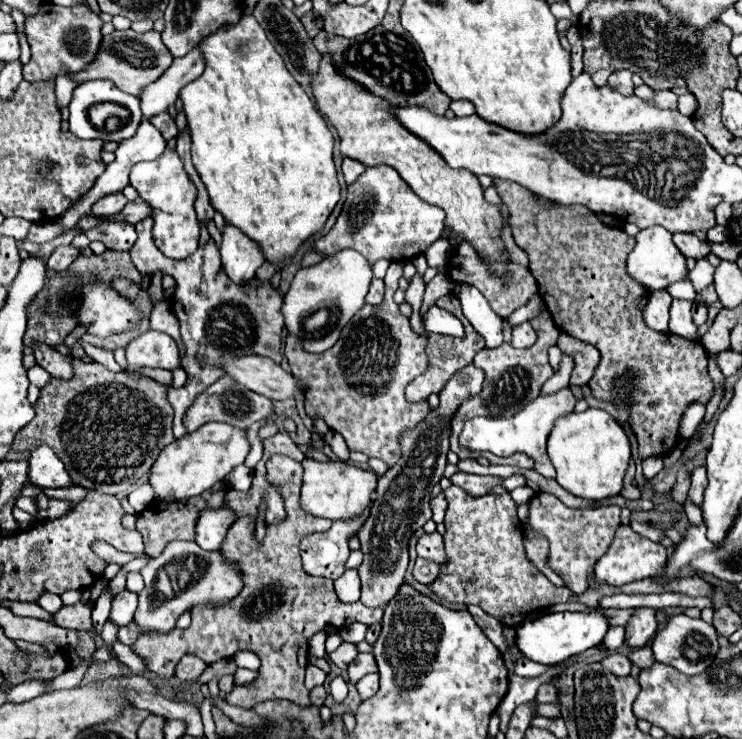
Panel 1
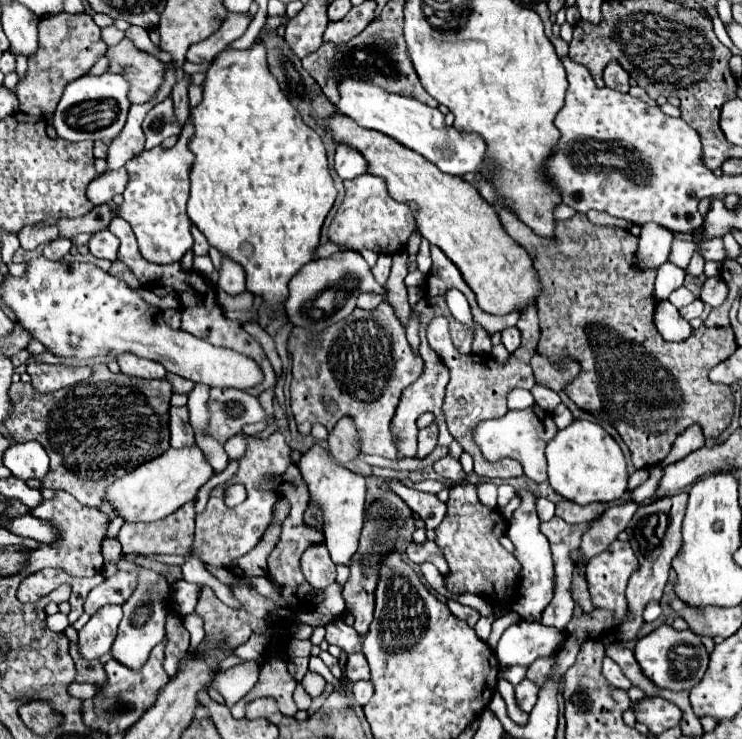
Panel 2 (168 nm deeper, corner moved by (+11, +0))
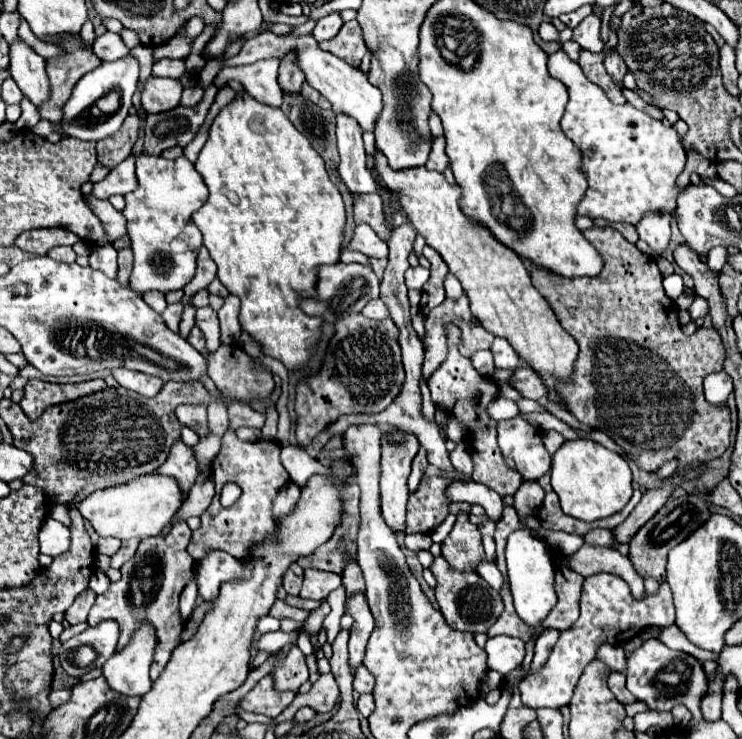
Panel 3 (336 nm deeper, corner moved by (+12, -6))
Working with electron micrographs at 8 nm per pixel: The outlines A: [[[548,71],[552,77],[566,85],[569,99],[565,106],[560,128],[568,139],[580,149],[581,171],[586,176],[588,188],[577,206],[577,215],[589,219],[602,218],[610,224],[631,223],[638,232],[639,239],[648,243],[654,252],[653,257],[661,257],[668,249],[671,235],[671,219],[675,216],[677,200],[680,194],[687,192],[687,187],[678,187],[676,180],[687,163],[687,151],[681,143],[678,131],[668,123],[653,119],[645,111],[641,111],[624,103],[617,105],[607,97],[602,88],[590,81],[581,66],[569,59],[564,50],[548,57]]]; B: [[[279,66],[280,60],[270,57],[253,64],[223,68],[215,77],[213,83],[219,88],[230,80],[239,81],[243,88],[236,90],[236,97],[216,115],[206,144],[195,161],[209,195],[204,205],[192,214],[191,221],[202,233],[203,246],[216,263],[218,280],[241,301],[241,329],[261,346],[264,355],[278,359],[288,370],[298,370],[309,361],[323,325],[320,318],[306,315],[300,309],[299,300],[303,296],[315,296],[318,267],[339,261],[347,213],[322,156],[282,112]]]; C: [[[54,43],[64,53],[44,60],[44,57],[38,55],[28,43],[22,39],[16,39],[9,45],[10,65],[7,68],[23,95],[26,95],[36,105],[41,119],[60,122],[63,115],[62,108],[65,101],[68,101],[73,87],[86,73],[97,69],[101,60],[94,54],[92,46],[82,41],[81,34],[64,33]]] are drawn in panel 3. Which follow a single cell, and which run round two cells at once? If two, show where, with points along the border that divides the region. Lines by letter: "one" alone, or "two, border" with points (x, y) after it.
A: two, border (672, 216), (648, 212), (634, 225)
B: two, border (242, 88), (261, 102), (280, 108)
C: two, border (46, 60), (44, 70), (49, 85), (48, 95), (37, 108)

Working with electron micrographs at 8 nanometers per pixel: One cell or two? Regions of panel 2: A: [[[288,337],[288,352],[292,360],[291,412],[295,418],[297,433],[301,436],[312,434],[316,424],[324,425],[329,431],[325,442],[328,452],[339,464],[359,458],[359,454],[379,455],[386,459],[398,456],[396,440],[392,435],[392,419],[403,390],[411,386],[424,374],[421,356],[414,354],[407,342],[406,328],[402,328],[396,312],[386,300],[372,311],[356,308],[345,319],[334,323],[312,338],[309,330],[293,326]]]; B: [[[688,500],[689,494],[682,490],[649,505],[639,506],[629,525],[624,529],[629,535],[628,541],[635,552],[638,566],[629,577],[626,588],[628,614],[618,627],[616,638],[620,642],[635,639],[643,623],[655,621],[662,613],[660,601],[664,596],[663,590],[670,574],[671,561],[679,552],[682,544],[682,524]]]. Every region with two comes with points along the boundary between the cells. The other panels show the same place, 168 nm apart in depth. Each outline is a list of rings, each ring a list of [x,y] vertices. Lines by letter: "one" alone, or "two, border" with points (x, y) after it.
A: two, border (329, 432), (343, 416), (347, 416), (356, 426), (357, 441), (362, 452)
B: two, border (659, 602), (656, 599), (651, 599), (644, 606), (643, 619), (645, 621)

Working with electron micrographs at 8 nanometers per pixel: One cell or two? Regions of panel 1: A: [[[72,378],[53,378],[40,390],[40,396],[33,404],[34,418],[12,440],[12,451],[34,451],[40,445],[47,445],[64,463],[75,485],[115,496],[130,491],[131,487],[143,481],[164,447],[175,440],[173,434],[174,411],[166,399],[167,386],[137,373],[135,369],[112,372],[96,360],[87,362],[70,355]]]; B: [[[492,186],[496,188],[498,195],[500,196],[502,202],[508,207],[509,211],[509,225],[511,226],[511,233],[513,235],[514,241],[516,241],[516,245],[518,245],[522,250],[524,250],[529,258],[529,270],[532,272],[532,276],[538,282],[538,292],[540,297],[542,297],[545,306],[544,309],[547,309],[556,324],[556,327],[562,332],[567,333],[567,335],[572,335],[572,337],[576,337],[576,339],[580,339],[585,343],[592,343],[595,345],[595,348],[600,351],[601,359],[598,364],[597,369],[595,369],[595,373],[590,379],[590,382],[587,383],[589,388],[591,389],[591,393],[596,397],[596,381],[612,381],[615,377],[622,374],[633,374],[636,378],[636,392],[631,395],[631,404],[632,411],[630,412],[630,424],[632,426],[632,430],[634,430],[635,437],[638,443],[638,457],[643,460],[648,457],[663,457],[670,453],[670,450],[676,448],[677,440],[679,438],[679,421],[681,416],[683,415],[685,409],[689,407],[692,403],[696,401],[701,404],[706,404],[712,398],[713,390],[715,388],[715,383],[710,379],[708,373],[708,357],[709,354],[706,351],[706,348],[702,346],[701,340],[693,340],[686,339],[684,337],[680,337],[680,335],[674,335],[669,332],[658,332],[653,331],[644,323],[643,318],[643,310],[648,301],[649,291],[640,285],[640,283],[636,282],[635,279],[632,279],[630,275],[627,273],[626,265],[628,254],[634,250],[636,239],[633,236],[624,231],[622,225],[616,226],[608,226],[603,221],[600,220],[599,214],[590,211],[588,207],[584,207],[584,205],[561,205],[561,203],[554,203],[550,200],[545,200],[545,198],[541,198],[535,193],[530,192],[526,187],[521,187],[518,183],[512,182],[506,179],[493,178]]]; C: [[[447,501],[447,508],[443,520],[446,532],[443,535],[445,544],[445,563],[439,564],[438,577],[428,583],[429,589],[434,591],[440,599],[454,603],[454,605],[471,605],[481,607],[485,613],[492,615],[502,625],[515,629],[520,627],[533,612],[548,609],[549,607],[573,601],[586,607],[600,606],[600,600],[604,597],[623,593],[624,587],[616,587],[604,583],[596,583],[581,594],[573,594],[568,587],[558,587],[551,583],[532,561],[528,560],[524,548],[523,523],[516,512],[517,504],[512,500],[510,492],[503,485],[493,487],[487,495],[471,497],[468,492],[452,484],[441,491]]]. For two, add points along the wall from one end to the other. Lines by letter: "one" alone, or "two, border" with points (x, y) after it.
A: one
B: one
C: one

